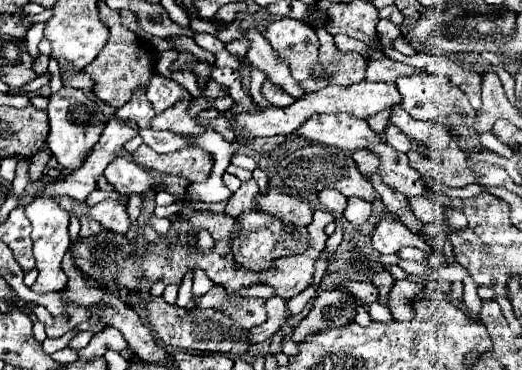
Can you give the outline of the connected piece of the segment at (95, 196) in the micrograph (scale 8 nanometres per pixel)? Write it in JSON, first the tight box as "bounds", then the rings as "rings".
{"bounds":[85,188,128,206],"rings":[[[97,188],[89,194],[89,197],[87,197],[87,199],[85,200],[85,204],[87,206],[93,206],[106,199],[116,200],[125,206],[127,206],[128,204],[127,195],[121,195],[116,191],[112,191],[112,192],[102,191]]]}

